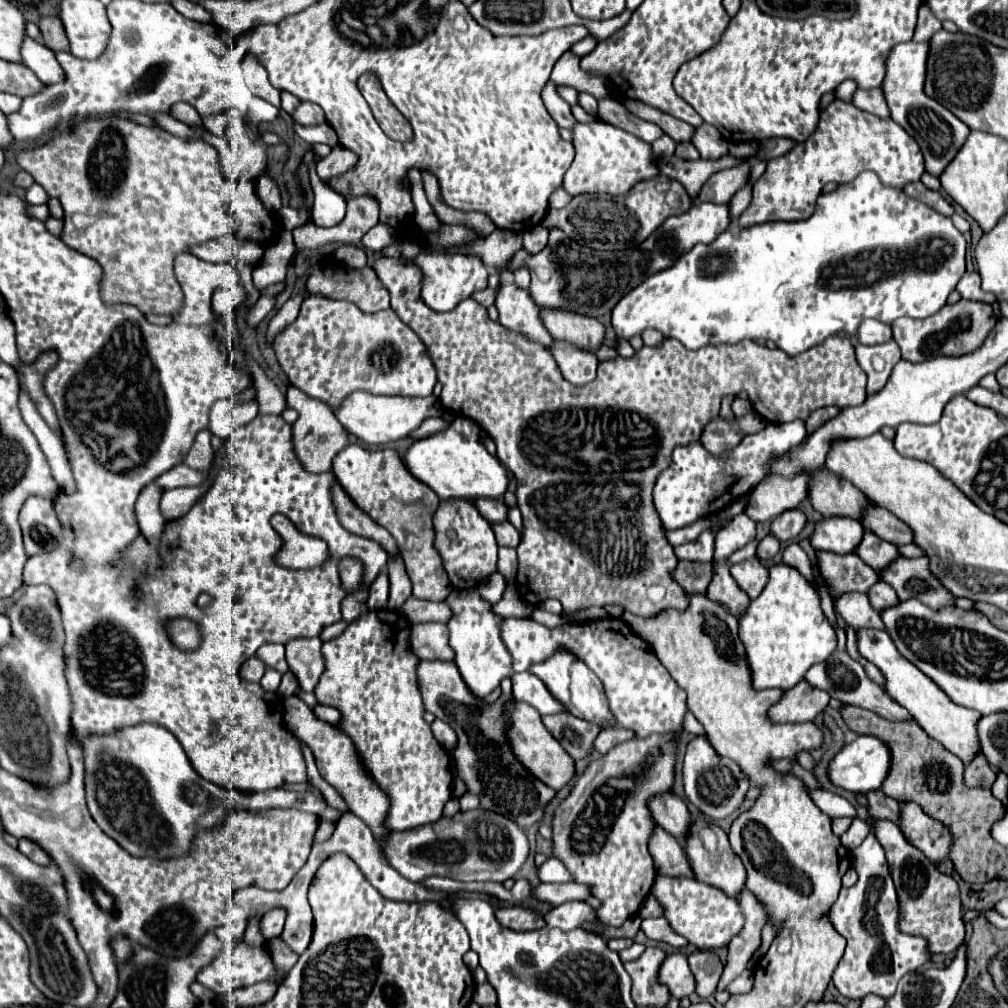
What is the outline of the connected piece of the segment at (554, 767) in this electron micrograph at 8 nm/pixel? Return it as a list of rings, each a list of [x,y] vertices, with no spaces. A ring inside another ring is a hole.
[[[515,701],[515,709],[511,709],[511,745],[515,749],[515,755],[523,761],[523,765],[527,765],[527,769],[531,769],[535,777],[539,777],[543,783],[551,785],[557,791],[569,785],[573,777],[577,777],[575,761],[559,745],[559,741],[551,737],[551,733],[541,721],[541,715],[535,713],[535,709],[531,709],[529,705],[523,705],[519,701]]]

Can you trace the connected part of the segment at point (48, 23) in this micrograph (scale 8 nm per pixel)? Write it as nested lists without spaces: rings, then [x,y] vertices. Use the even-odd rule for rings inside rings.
[[[43,17],[39,21],[39,29],[43,35],[43,41],[53,51],[69,51],[69,39],[65,33],[65,27],[59,17]]]

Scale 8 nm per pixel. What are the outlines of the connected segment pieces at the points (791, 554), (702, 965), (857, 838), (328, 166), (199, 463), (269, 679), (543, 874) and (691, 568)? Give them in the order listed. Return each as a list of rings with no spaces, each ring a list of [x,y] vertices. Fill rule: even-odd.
[[[791,541],[791,543],[787,543],[785,547],[783,547],[783,561],[789,565],[797,565],[797,569],[809,579],[809,581],[813,581],[813,577],[811,577],[811,563],[807,561],[807,553],[803,553],[803,549],[799,549],[799,545],[797,545],[797,541]]]
[[[695,951],[689,955],[689,967],[697,979],[699,997],[707,999],[715,993],[717,983],[721,979],[723,963],[719,961],[715,951]]]
[[[857,818],[853,819],[849,829],[840,837],[841,844],[849,850],[855,849],[862,843],[873,826],[873,821],[868,823]]]
[[[341,145],[333,147],[333,151],[323,157],[319,163],[317,163],[317,175],[323,179],[323,181],[329,181],[331,177],[339,177],[347,171],[351,171],[357,163],[357,155]]]
[[[203,429],[197,433],[193,447],[189,449],[185,463],[193,469],[209,469],[211,459],[213,459],[213,449],[211,449],[211,431]]]
[[[267,669],[265,675],[263,675],[261,681],[259,681],[259,685],[261,685],[265,691],[271,691],[271,693],[277,691],[279,683],[281,683],[281,673],[275,671],[275,669]]]
[[[549,857],[539,867],[539,879],[545,883],[569,883],[575,881],[575,877],[565,869],[565,865],[557,857]]]
[[[679,561],[675,569],[675,577],[689,595],[705,595],[713,577],[711,565],[713,563],[701,565],[701,563],[691,563],[691,561]]]

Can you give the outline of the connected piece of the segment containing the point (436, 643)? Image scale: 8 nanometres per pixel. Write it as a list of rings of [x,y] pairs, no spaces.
[[[419,623],[411,627],[411,647],[419,659],[425,661],[453,661],[455,653],[447,641],[445,623]]]

